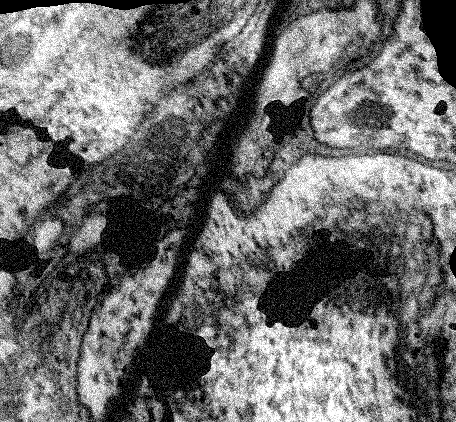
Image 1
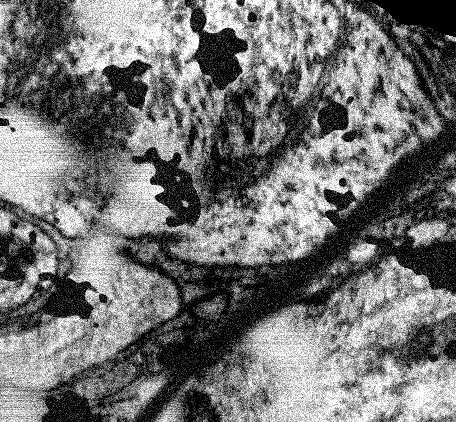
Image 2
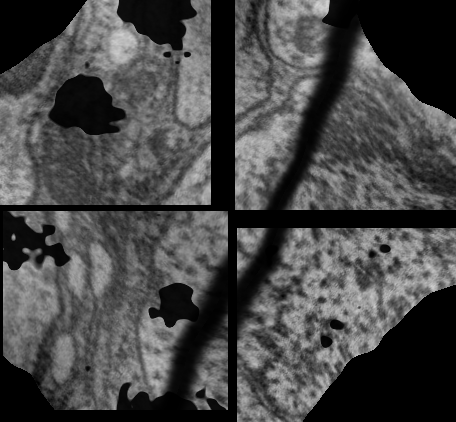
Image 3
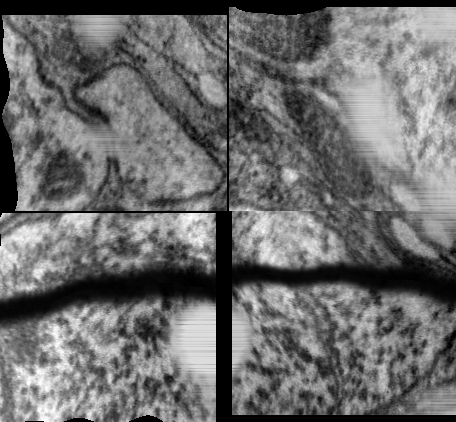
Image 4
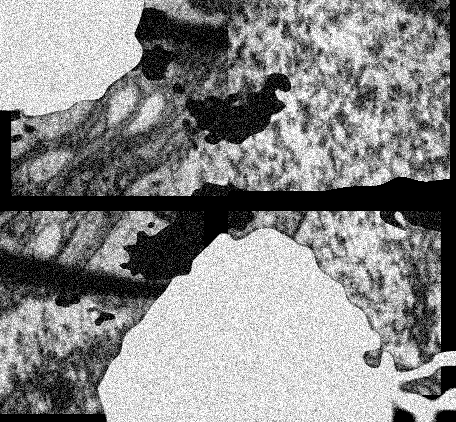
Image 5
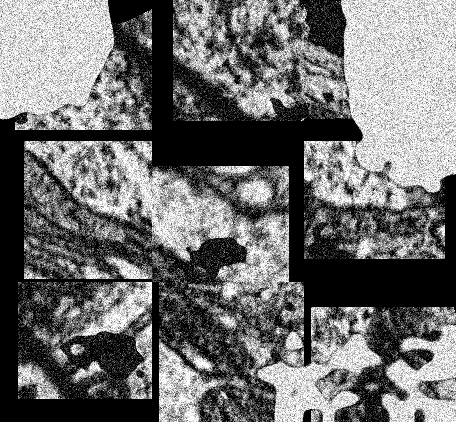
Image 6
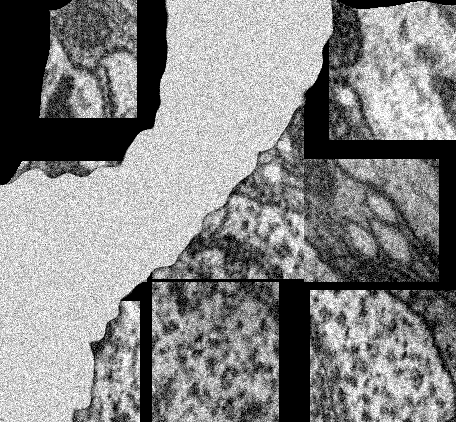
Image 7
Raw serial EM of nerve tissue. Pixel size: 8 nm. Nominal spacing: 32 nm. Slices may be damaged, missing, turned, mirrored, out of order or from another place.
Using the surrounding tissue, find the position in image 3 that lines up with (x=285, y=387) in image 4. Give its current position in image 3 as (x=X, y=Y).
(x=304, y=371)

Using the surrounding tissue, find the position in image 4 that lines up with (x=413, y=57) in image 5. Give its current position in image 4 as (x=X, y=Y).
(x=93, y=312)

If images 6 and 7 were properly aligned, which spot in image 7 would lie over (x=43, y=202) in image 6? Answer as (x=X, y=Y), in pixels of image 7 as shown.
(x=451, y=324)

